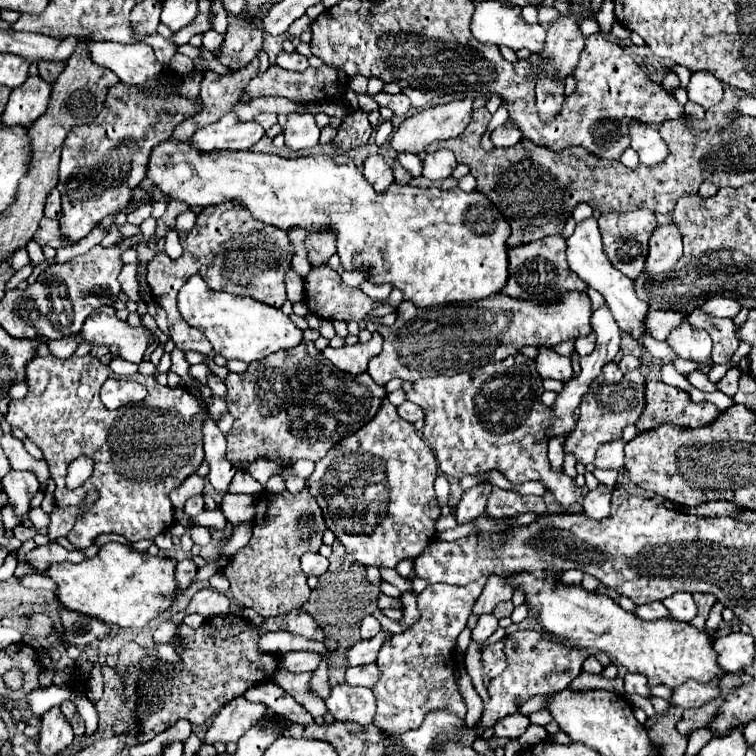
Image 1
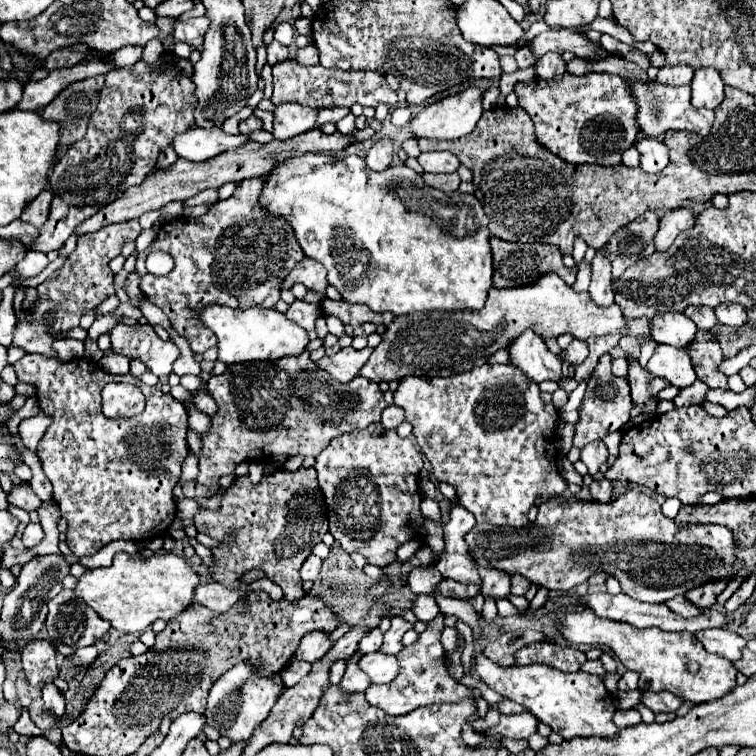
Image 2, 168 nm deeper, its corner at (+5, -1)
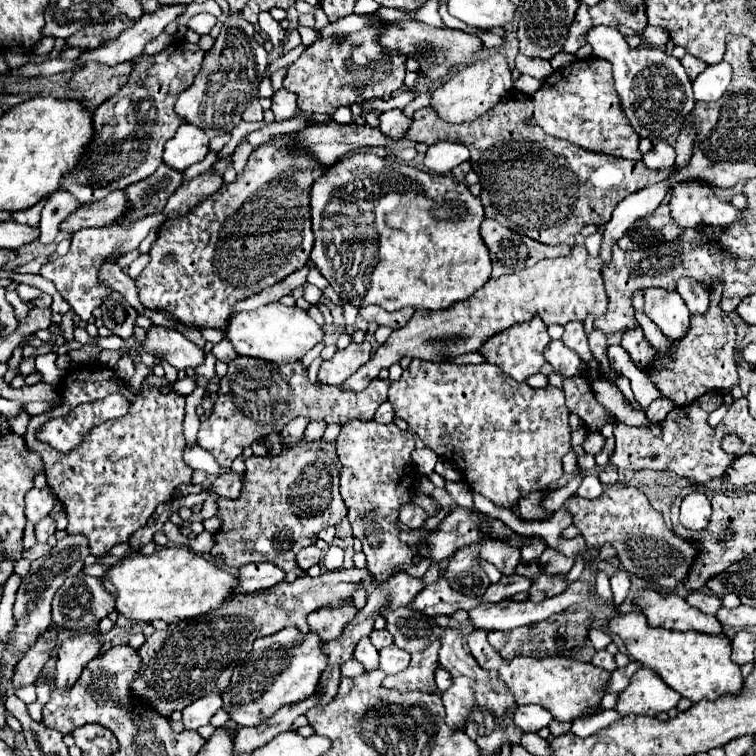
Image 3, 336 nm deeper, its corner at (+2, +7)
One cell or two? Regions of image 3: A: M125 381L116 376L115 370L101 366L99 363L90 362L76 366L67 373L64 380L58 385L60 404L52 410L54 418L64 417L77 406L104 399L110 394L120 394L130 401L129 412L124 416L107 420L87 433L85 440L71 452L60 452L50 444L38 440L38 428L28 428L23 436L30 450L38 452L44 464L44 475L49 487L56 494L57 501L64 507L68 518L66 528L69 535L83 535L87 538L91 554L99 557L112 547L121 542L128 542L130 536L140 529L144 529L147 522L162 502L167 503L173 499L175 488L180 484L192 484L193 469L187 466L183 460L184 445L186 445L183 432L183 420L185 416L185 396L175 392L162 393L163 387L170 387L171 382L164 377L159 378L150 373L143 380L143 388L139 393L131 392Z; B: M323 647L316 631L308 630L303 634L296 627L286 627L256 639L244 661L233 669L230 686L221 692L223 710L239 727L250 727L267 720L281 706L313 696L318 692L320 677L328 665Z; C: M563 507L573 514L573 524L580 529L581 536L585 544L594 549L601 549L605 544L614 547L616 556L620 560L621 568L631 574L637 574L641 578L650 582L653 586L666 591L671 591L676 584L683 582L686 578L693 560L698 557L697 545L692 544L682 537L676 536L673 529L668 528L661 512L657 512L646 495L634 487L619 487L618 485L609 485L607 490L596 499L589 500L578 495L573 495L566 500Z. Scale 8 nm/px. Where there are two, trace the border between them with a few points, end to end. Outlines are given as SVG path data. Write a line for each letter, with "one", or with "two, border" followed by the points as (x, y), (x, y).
A: one
B: one
C: one

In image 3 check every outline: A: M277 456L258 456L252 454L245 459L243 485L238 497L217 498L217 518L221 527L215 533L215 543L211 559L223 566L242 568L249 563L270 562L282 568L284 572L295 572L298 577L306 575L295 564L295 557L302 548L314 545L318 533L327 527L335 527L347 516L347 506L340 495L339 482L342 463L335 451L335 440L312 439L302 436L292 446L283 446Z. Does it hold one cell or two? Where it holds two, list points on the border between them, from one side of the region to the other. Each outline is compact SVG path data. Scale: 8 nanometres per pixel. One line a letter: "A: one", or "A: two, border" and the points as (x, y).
A: one

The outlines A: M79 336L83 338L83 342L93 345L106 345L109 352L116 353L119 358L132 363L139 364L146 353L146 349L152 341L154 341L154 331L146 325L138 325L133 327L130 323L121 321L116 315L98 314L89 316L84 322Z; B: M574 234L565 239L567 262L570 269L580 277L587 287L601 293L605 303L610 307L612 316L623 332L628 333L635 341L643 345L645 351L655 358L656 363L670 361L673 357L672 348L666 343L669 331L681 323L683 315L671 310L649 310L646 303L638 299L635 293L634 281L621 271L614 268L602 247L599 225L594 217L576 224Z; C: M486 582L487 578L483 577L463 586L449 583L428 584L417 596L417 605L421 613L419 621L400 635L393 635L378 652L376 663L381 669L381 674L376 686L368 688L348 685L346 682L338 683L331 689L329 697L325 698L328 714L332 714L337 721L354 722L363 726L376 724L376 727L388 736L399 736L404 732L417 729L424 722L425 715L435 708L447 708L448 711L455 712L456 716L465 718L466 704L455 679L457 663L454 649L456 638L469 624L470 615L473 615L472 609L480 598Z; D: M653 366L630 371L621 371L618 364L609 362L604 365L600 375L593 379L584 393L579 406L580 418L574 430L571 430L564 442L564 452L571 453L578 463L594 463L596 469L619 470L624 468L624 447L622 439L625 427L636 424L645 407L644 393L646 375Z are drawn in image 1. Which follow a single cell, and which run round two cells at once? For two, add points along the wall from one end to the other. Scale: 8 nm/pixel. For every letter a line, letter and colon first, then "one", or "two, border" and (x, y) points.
A: one
B: two, border (648, 309), (643, 317), (644, 330), (653, 338), (665, 341)
C: two, border (372, 688), (371, 691), (375, 701), (373, 723)
D: two, border (621, 439), (617, 438), (604, 442), (595, 451), (593, 462)

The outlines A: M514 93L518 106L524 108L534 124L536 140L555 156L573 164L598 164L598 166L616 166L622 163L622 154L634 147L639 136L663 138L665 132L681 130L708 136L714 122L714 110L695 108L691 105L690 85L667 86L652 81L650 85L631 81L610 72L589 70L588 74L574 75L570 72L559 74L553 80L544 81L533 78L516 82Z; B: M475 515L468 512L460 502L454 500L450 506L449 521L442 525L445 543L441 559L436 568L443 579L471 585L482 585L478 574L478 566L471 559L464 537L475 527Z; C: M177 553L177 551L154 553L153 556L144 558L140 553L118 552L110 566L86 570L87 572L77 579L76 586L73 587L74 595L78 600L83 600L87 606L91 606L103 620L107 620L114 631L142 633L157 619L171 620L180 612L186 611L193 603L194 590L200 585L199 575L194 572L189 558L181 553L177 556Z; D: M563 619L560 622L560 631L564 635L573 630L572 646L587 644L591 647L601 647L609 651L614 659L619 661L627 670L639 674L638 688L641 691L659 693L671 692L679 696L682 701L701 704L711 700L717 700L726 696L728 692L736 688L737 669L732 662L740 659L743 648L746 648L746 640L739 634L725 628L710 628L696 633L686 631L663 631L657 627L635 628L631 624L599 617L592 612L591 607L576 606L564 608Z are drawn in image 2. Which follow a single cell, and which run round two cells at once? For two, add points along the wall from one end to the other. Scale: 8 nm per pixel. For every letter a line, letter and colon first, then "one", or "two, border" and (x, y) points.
A: two, border (626, 79), (633, 93), (637, 108), (635, 118), (638, 121), (641, 135)
B: one
C: one
D: two, border (695, 633), (695, 638), (710, 653), (721, 655), (731, 662)

